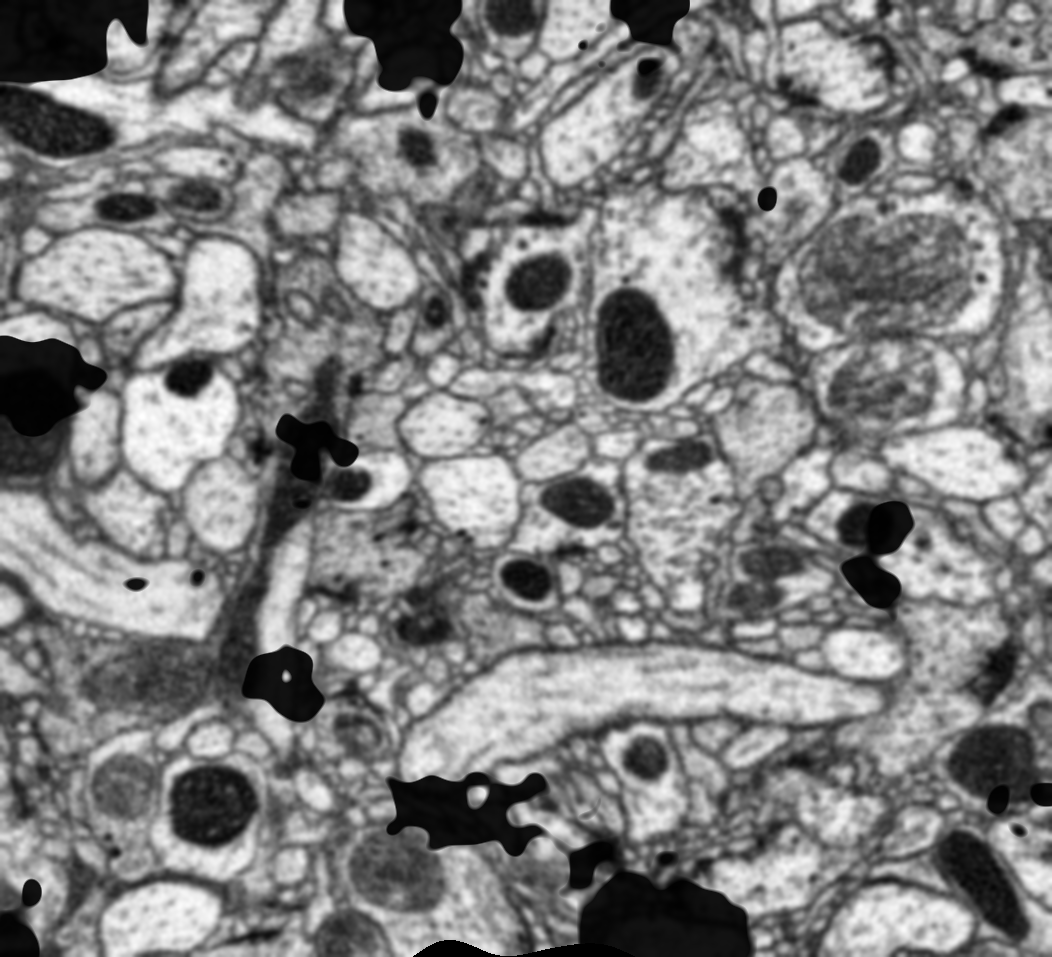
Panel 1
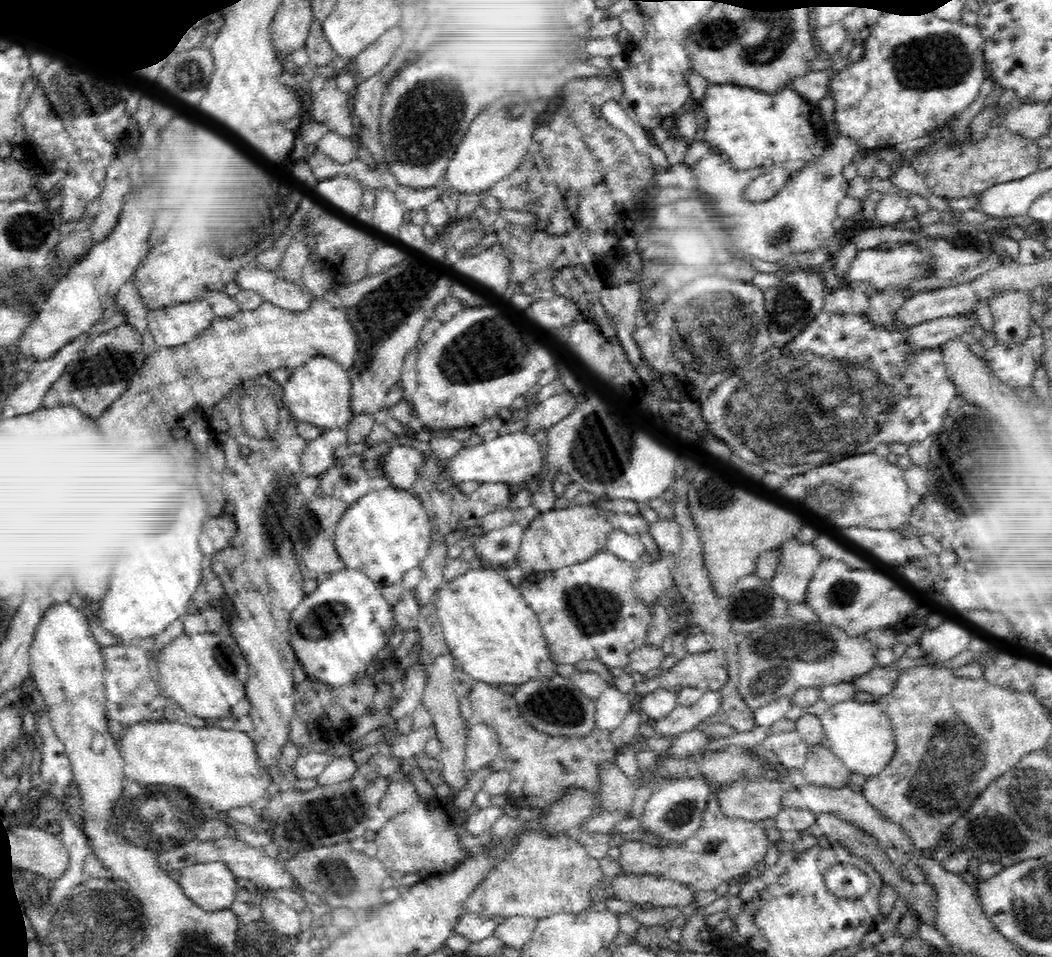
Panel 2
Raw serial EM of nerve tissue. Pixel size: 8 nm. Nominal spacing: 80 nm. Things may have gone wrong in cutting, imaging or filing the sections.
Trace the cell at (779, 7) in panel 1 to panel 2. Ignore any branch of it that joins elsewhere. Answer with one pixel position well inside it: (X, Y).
(748, 128)

